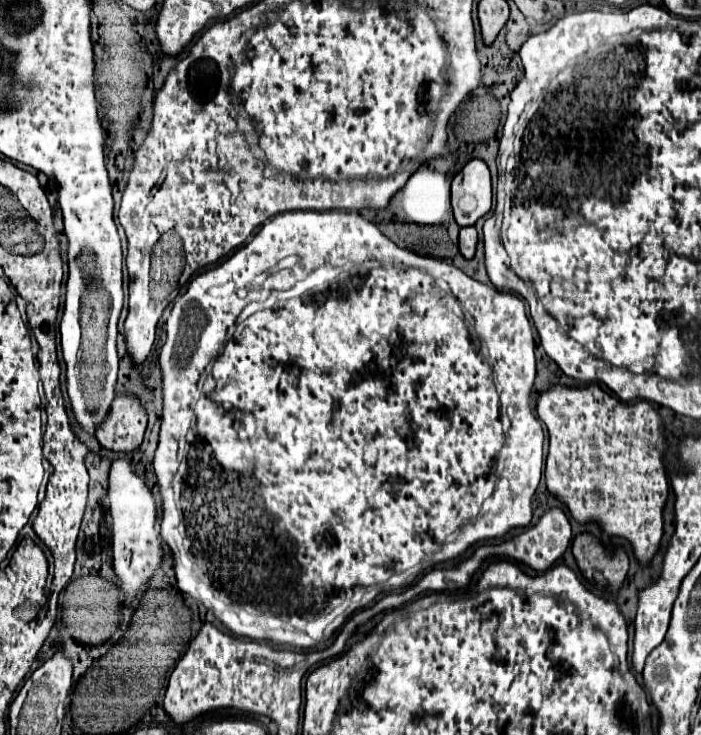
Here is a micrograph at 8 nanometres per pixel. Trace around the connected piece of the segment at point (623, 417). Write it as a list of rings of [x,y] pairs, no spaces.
[[[554,385],[538,397],[536,413],[546,423],[550,433],[550,451],[546,459],[548,491],[552,495],[556,493],[556,497],[568,505],[576,521],[586,523],[588,519],[594,519],[602,525],[604,533],[626,537],[634,547],[636,559],[646,565],[656,553],[662,539],[662,507],[668,497],[668,479],[662,463],[666,441],[662,435],[662,419],[658,417],[658,413],[646,401],[624,405],[620,399],[612,397],[598,385]]]

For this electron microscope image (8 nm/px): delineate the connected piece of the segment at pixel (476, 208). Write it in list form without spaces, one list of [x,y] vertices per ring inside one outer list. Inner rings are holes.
[[[470,159],[452,179],[452,209],[460,227],[474,225],[490,211],[490,171],[482,159]]]

